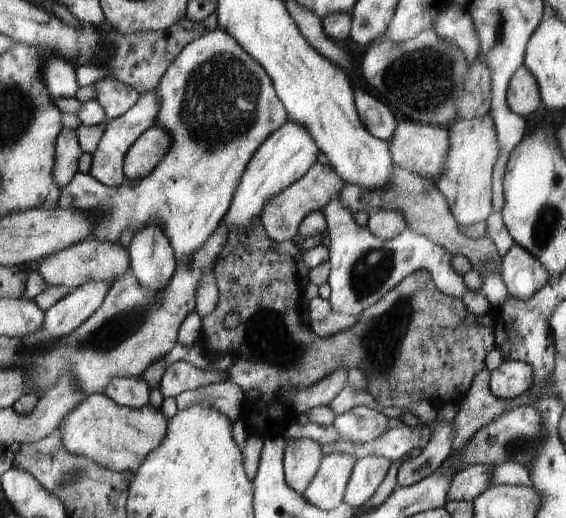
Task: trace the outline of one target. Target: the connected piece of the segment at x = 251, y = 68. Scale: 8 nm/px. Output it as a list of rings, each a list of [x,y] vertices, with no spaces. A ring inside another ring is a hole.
[[[222,28],[197,38],[186,52],[182,52],[182,56],[178,56],[178,60],[174,59],[174,68],[165,73],[166,80],[157,86],[160,110],[155,125],[172,133],[173,144],[168,155],[148,176],[140,179],[137,186],[125,180],[119,187],[109,187],[79,170],[72,182],[61,188],[57,206],[96,211],[99,220],[95,223],[93,238],[99,241],[118,243],[126,228],[132,228],[135,235],[136,231],[158,223],[172,241],[178,263],[187,263],[204,247],[225,218],[244,169],[258,147],[274,131],[278,131],[289,116],[286,116],[285,105],[278,100],[276,86],[269,73]]]

